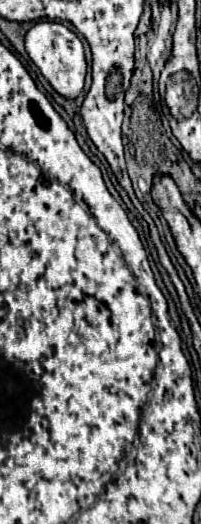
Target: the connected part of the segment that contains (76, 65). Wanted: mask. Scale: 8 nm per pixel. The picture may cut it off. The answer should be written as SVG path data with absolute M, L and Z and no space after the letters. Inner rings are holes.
M40 21L32 25L32 29L26 33L26 53L34 61L34 65L40 69L40 73L46 77L46 81L66 99L76 99L84 89L86 79L86 57L84 57L84 45L78 39L76 33L72 33L68 27L56 21Z

